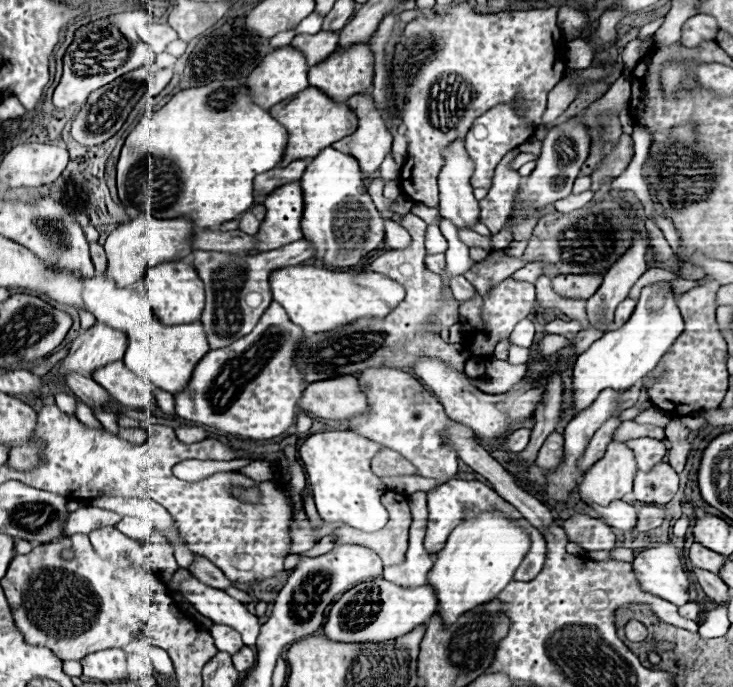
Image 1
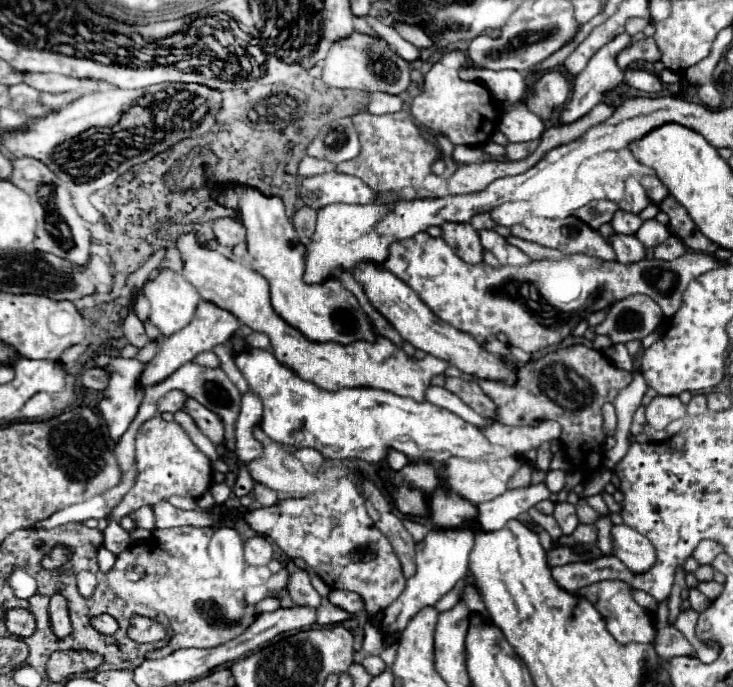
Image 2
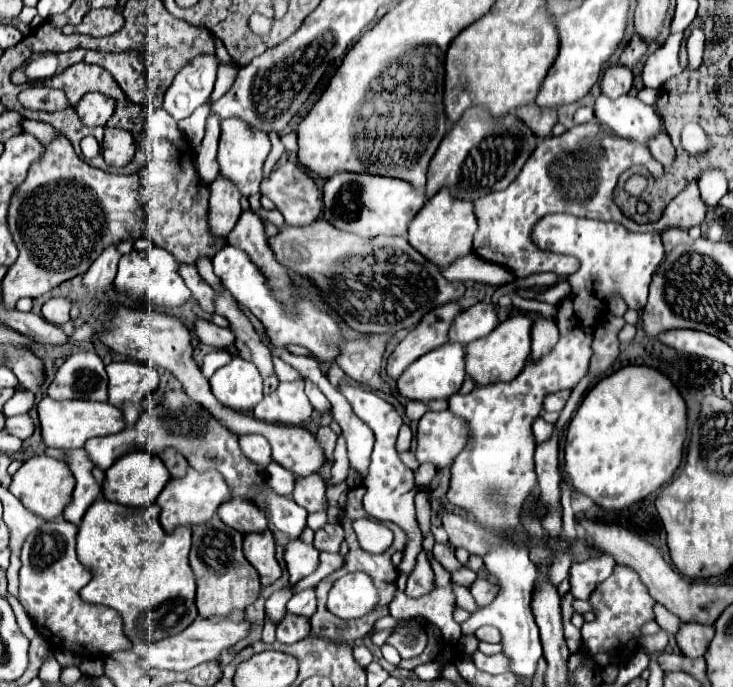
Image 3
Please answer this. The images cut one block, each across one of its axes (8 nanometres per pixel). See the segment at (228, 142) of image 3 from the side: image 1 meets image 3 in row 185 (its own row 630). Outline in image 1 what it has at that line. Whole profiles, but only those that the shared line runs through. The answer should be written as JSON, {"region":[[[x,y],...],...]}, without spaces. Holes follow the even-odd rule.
{"region":[[[190,576],[182,584],[182,592],[202,616],[210,618],[214,624],[224,624],[228,628],[238,630],[244,638],[244,644],[254,648],[256,638],[260,634],[260,624],[258,618],[250,614],[242,602],[228,596],[224,590],[208,588],[194,576]]]}

